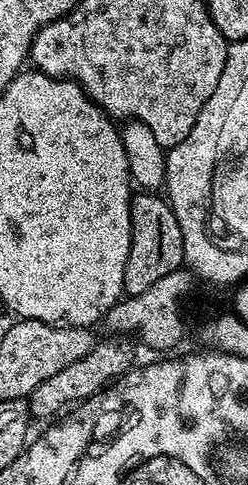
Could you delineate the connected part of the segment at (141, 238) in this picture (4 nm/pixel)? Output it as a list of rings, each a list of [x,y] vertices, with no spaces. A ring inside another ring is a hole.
[[[156,192],[133,193],[130,216],[132,217],[132,243],[124,273],[124,294],[128,296],[146,292],[146,288],[158,284],[162,276],[170,276],[170,272],[184,266],[182,228],[178,228],[178,216],[174,216],[172,205],[169,204],[167,197]]]

